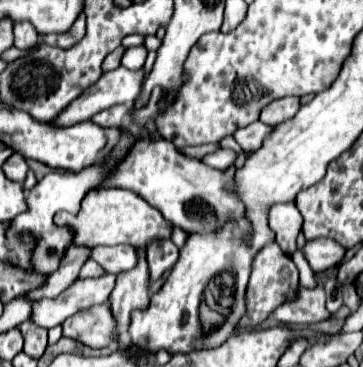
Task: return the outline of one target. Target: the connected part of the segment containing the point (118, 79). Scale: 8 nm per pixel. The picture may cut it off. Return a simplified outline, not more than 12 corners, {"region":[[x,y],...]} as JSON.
{"region":[[143,70],[107,72],[57,116],[55,124],[91,120],[115,104],[133,104]]}

